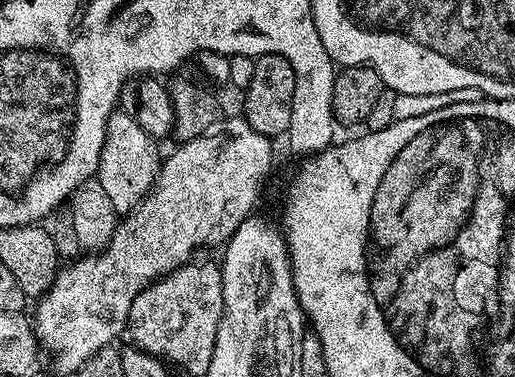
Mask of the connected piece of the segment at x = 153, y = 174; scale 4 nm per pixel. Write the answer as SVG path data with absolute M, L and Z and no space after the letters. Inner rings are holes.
M119 111L107 122L107 141L99 160L97 183L105 191L105 195L109 195L109 203L113 203L116 214L134 213L147 194L155 188L161 166L161 152L155 145L158 145L156 138L150 137L134 116L127 114L126 117Z

